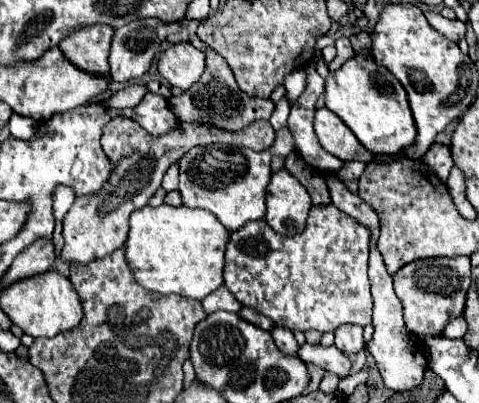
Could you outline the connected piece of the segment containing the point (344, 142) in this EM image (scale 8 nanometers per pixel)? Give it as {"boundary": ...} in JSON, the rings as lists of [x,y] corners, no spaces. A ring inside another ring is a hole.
{"boundary":[[[325,107],[315,115],[315,133],[321,147],[341,161],[359,159],[363,163],[369,163],[373,159],[373,153],[369,153],[357,141],[357,137],[353,137],[353,131],[349,131],[347,125],[343,125],[343,121],[335,113],[329,113],[329,109]]]}

